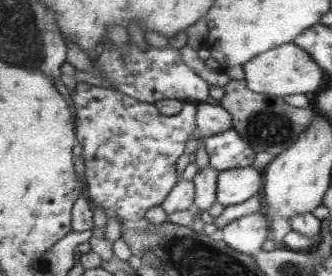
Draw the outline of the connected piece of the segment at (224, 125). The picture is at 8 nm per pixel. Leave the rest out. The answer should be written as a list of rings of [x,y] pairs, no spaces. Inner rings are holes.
[[[196,104],[196,131],[201,137],[216,136],[232,126],[232,115],[220,105]]]

